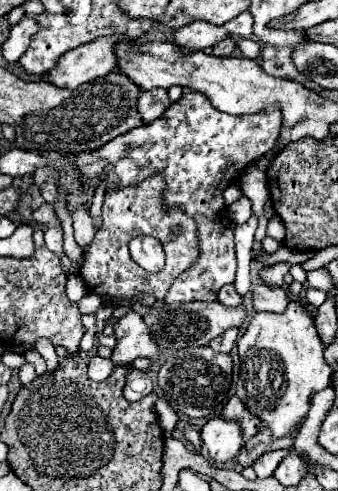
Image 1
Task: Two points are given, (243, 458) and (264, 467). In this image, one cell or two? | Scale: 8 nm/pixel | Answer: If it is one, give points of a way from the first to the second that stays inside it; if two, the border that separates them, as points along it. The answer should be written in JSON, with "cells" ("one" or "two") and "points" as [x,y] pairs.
{"cells":"two","points":[[252,466],[262,455],[268,454],[270,451],[284,449],[292,450]]}

